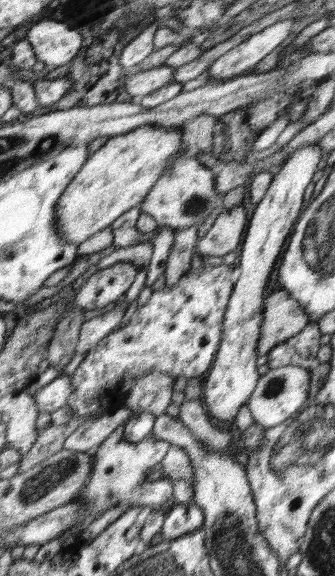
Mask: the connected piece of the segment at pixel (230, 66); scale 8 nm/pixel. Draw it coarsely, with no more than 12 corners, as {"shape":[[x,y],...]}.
{"shape":[[293,18],[260,33],[213,61],[209,76],[241,75],[291,35]]}

